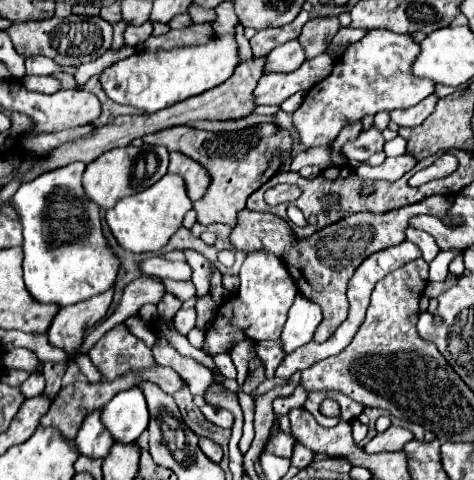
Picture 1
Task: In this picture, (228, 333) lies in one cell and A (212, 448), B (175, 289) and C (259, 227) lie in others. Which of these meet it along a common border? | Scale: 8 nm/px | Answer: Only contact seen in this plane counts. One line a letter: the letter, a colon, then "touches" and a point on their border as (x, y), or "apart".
A: apart
B: apart
C: touches (281, 261)

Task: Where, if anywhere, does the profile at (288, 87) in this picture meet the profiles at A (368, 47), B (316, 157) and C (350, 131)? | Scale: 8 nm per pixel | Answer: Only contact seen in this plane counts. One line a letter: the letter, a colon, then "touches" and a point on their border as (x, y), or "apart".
A: touches (325, 76)
B: apart
C: apart

